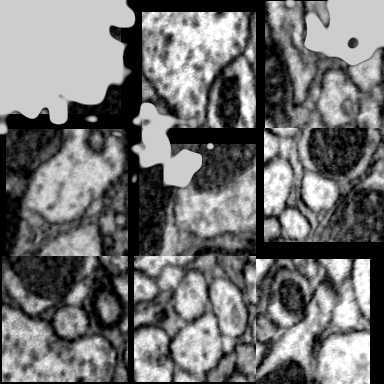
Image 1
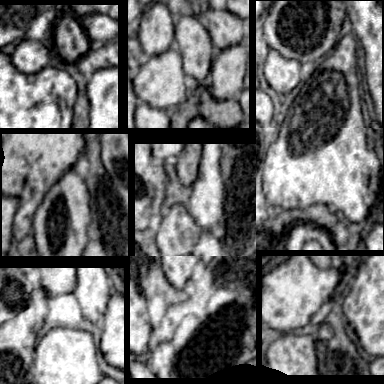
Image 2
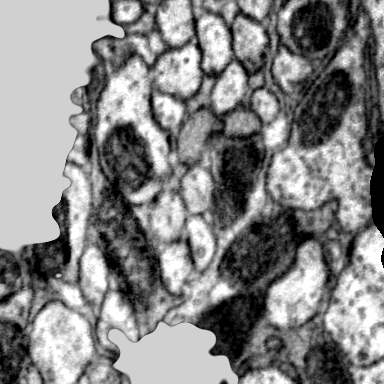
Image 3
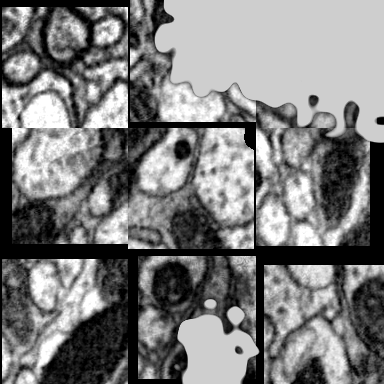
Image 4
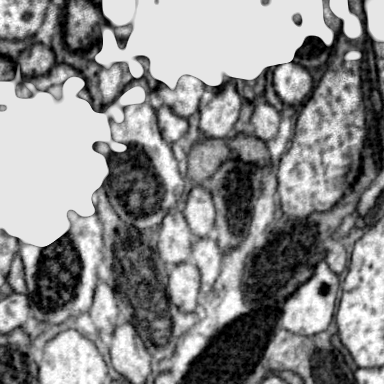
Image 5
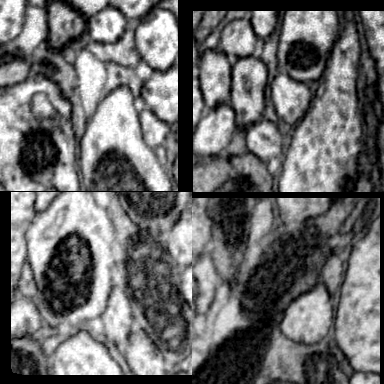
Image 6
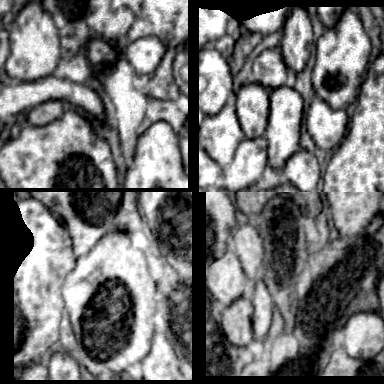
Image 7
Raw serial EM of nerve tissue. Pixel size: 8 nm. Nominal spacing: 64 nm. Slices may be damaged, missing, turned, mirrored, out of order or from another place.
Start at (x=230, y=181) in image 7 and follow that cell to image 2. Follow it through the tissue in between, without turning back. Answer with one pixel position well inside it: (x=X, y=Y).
(x=230, y=66)

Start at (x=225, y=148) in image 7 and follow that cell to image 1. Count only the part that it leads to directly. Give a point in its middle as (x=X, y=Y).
(x=198, y=349)

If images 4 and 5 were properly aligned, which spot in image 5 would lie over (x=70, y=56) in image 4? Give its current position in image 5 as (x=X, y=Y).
(x=87, y=46)

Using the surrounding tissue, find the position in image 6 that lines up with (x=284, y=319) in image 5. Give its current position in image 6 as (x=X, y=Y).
(x=281, y=325)

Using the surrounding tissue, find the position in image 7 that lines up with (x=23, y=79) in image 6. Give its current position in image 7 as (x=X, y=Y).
(x=62, y=113)

